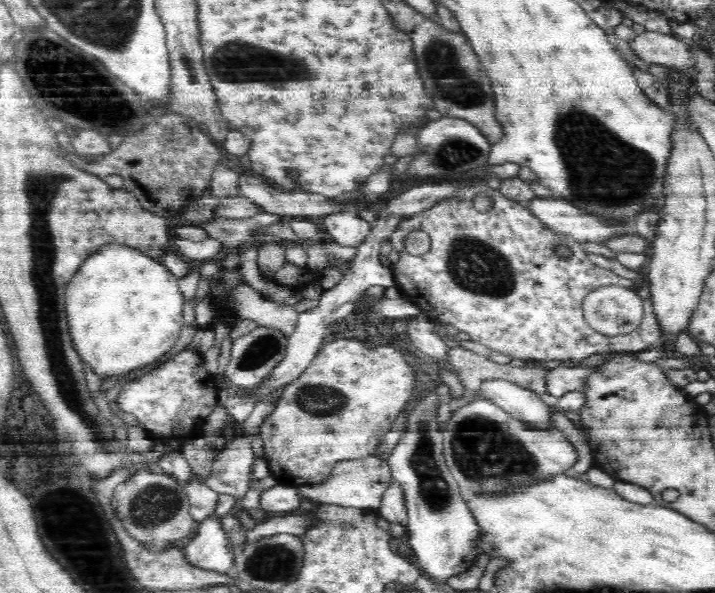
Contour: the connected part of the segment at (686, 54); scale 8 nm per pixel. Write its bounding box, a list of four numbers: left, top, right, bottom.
[630,31,696,76]

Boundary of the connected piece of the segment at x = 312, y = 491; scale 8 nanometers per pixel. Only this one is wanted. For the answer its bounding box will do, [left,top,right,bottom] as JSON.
[298,460,391,510]

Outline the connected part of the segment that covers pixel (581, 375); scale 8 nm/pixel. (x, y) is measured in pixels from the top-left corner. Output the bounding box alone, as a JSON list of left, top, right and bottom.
[546,365,595,397]

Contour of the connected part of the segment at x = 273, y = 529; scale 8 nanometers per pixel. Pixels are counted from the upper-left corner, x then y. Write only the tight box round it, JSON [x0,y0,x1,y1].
[246,516,313,543]

